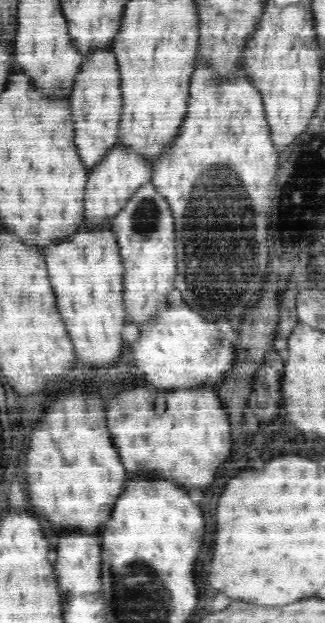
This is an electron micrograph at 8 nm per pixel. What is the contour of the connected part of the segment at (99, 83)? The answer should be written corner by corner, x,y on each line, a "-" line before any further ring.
99,50
94,56
84,58
79,75
75,79
70,95
72,105
73,131
76,149
80,153
80,161
86,165
86,173
92,173
112,152
119,141
121,119
121,74
116,55
112,51

